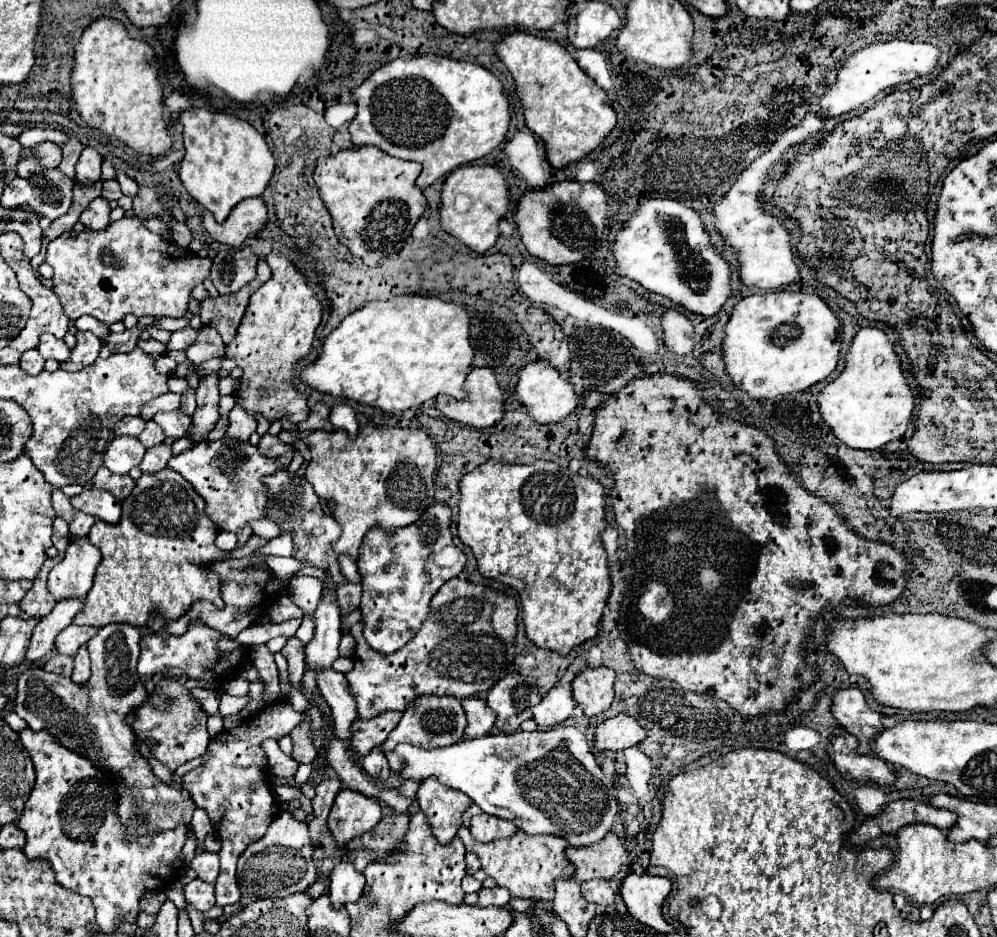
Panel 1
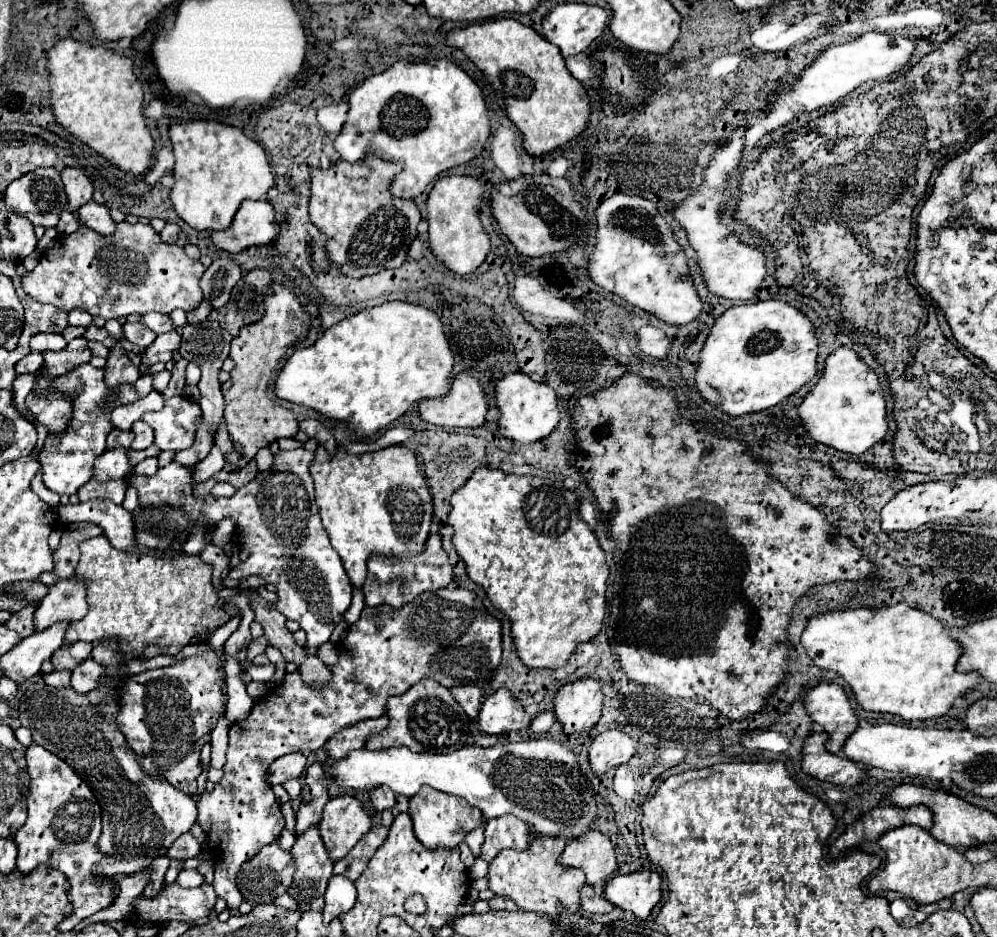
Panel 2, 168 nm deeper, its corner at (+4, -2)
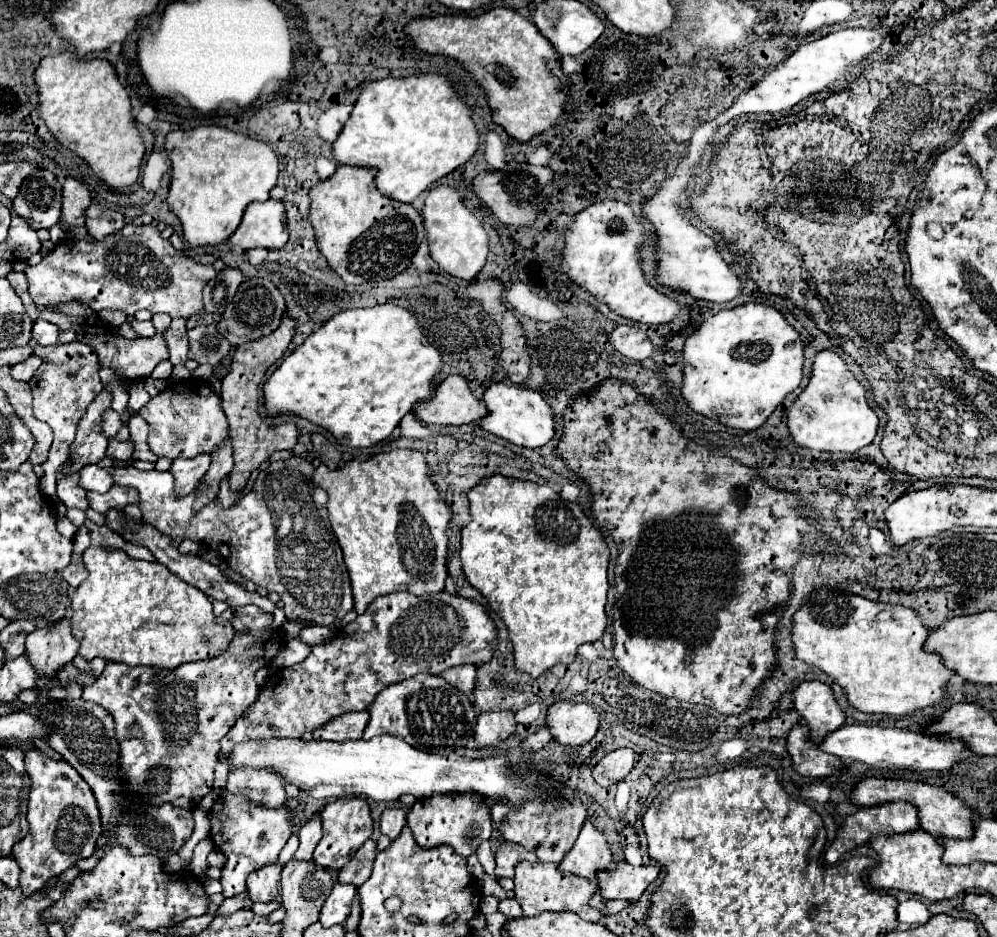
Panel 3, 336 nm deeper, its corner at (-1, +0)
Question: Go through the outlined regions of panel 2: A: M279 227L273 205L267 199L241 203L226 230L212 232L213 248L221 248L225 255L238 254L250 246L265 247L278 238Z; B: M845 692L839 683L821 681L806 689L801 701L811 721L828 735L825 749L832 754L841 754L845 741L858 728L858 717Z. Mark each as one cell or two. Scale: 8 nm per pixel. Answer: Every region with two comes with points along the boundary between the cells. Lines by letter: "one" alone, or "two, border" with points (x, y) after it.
A: one
B: one

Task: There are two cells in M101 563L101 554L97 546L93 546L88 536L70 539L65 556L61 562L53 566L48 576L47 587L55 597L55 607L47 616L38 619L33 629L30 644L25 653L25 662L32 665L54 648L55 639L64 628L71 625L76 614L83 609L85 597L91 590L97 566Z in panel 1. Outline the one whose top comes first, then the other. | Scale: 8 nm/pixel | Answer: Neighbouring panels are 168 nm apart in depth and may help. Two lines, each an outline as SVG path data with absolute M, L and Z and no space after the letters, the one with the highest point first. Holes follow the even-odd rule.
M88 536L70 539L63 560L53 566L48 576L47 587L50 594L55 597L55 601L63 598L86 597L91 590L96 569L100 563L100 550L91 544Z
M85 597L63 598L56 601L53 610L47 616L38 619L25 653L25 662L32 665L46 654L50 654L61 630L72 624L73 618L84 605Z

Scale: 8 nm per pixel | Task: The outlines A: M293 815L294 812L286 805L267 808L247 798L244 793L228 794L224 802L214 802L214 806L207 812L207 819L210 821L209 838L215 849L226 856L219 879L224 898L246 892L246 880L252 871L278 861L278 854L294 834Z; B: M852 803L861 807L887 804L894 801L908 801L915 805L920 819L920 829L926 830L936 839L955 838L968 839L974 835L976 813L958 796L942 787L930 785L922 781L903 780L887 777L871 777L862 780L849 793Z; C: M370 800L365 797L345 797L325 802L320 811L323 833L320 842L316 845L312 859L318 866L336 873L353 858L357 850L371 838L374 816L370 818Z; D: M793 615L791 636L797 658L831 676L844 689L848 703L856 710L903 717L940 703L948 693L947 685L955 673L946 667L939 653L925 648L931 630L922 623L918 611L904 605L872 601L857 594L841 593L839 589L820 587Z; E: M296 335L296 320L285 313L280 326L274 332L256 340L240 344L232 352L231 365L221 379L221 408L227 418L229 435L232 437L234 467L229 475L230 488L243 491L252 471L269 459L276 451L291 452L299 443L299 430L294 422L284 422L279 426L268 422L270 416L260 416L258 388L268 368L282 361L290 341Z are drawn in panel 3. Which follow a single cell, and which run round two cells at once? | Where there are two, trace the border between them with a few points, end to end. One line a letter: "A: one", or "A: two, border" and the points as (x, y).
A: one
B: one
C: one
D: one
E: one

